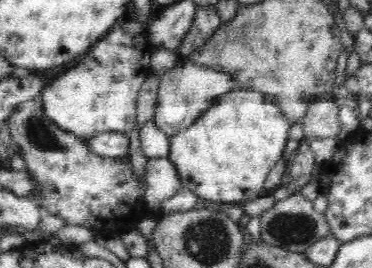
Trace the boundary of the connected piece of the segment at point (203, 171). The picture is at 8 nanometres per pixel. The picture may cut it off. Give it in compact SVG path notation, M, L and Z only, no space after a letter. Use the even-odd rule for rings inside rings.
M237 90L203 112L190 126L170 138L170 161L182 185L198 199L244 207L263 202L266 177L284 156L290 122L269 97L252 90Z

